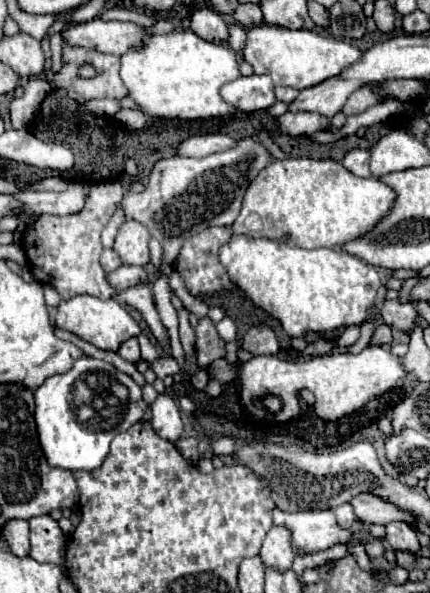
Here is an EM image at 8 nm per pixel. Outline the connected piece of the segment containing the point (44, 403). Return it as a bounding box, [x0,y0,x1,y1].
[34,356,142,470]

